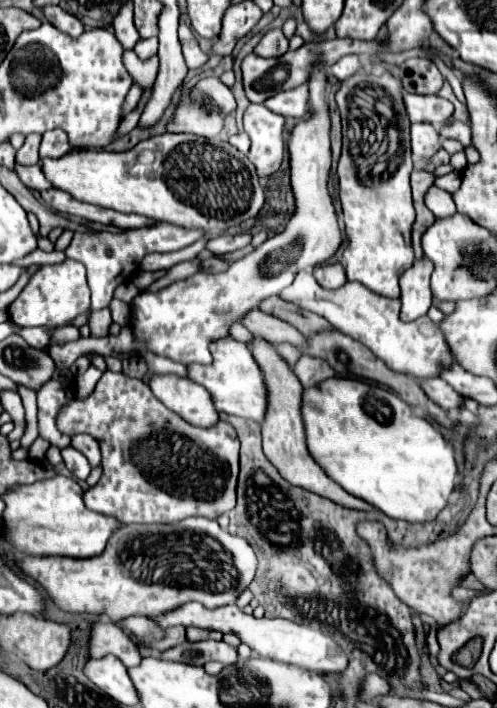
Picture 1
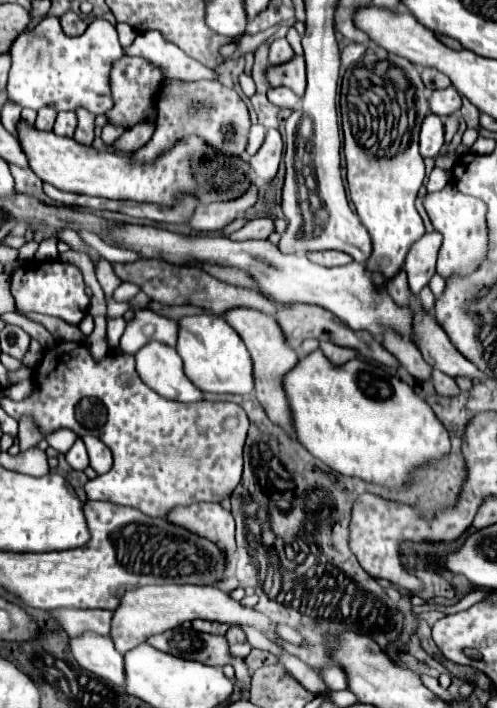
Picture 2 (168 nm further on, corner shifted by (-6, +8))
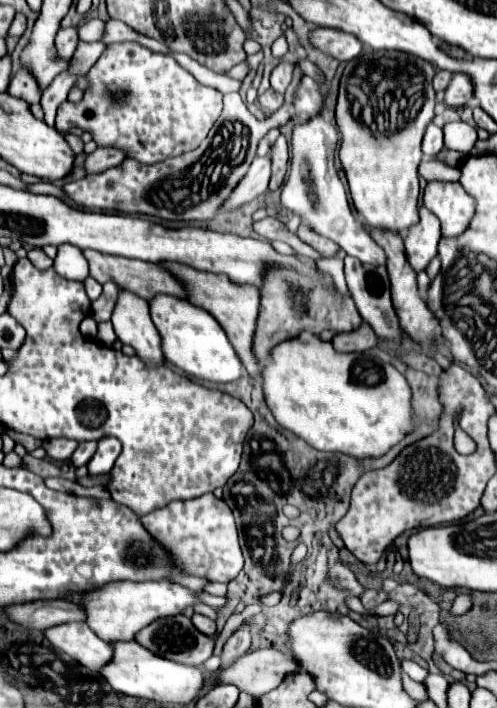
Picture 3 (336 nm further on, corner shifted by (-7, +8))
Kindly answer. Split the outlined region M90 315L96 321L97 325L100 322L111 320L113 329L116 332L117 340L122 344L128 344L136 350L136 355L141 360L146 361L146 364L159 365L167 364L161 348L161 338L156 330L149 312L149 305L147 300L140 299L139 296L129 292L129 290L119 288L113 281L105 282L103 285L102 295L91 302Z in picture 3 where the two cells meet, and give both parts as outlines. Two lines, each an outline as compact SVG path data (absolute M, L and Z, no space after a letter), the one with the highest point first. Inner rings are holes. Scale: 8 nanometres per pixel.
M113 281L105 282L103 285L102 295L91 302L90 315L96 321L97 325L100 322L111 320L115 300L118 297L119 287Z
M119 288L111 321L117 340L132 346L136 355L146 361L146 364L167 364L160 335L152 323L147 300L140 299L129 290Z

